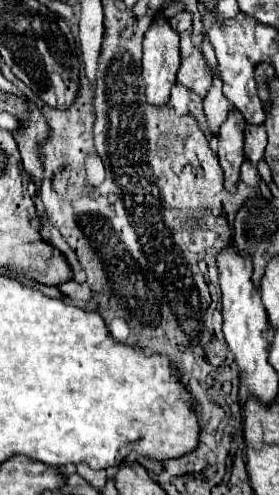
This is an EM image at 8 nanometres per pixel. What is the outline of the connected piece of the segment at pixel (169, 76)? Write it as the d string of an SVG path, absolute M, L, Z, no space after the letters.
M158 16L144 36L144 58L142 58L142 78L146 86L146 102L152 106L166 106L170 100L170 90L176 84L176 72L180 68L180 48L178 34L172 30L166 18Z

